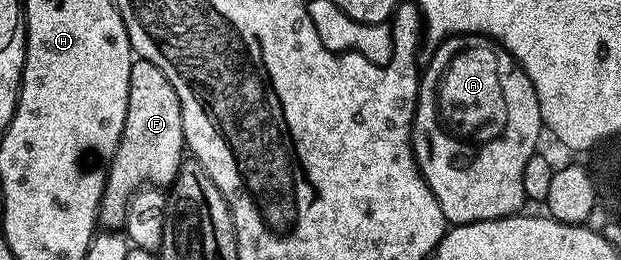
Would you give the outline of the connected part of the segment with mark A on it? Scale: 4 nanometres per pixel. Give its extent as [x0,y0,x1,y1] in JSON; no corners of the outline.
[412,34,542,226]

